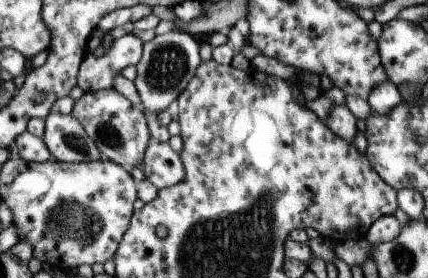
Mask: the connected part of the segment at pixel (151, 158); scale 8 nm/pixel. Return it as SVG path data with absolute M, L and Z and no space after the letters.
M152 140L141 169L146 179L154 183L159 190L182 183L186 175L181 153L174 151L170 142Z

